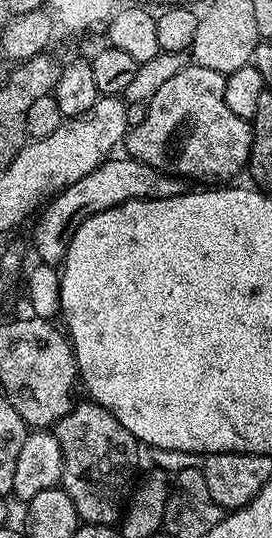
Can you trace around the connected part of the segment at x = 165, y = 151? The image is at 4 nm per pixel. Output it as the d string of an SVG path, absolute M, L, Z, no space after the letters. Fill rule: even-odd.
M189 65L190 67L182 67L175 75L170 75L158 88L154 91L154 96L148 99L148 106L146 108L146 116L144 121L140 121L140 125L131 127L126 132L124 140L125 154L131 159L140 161L144 165L152 165L152 169L163 171L166 175L177 175L187 181L193 179L207 179L207 184L222 185L227 181L234 181L238 174L247 170L250 162L250 150L252 149L252 126L247 120L236 117L236 113L232 113L232 109L228 109L228 101L224 101L224 85L226 84L226 76L216 73L216 69L204 69L197 65Z

